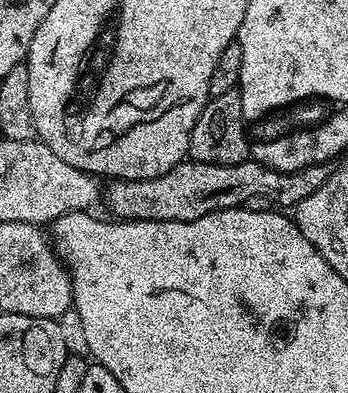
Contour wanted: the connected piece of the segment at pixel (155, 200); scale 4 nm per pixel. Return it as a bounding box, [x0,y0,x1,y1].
[103,161,331,221]

